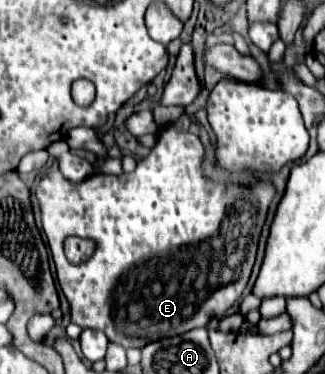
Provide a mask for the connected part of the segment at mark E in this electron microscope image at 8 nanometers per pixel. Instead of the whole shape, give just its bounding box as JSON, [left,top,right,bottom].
[35,123,275,349]

